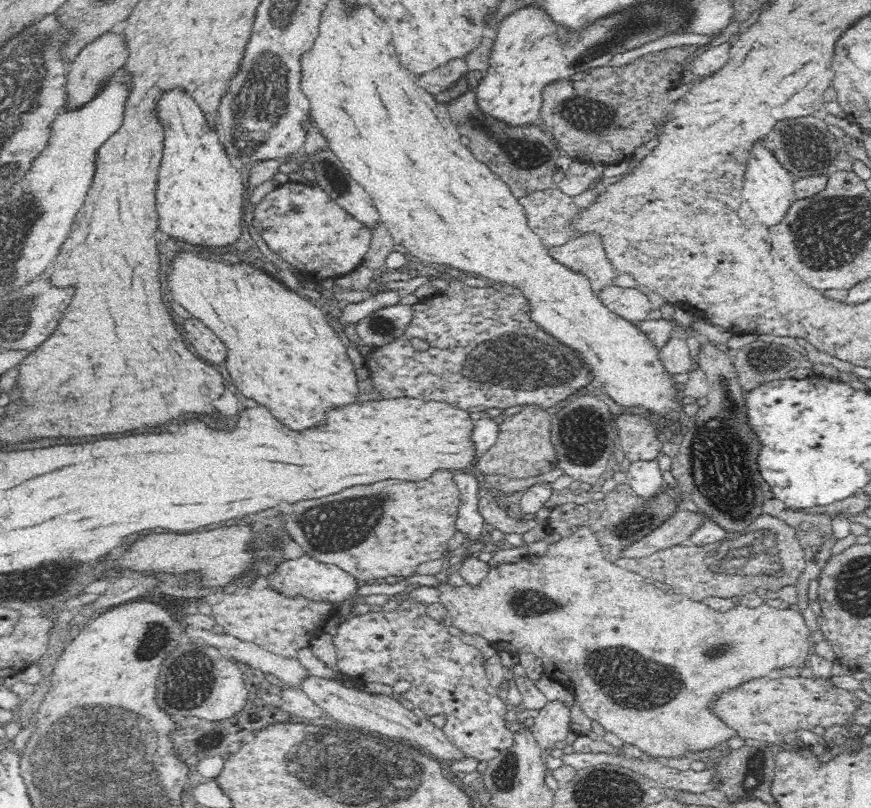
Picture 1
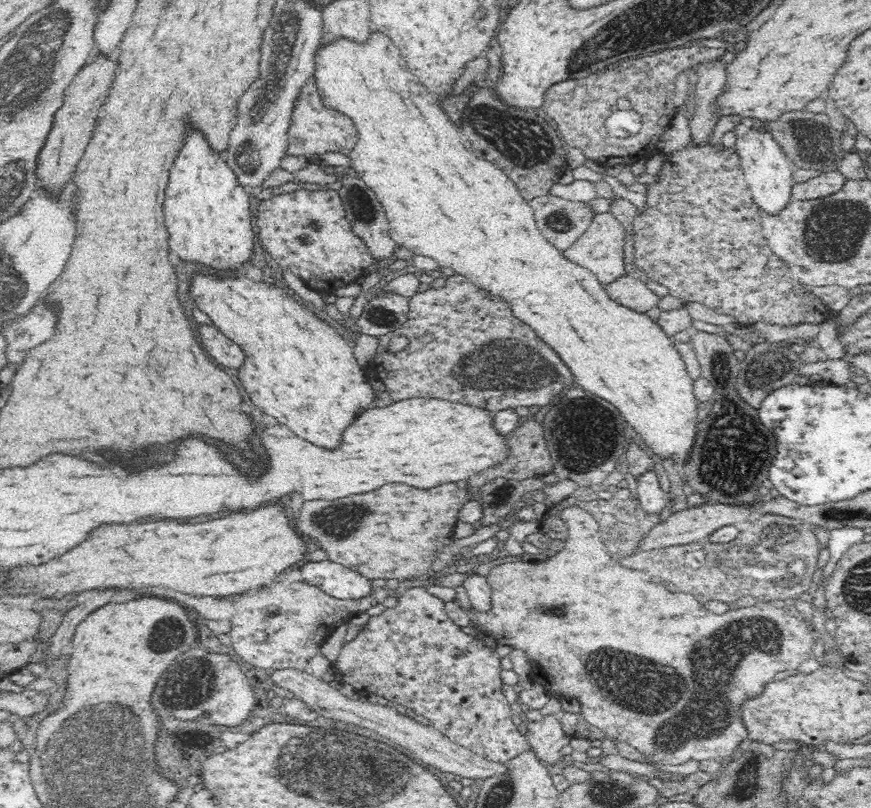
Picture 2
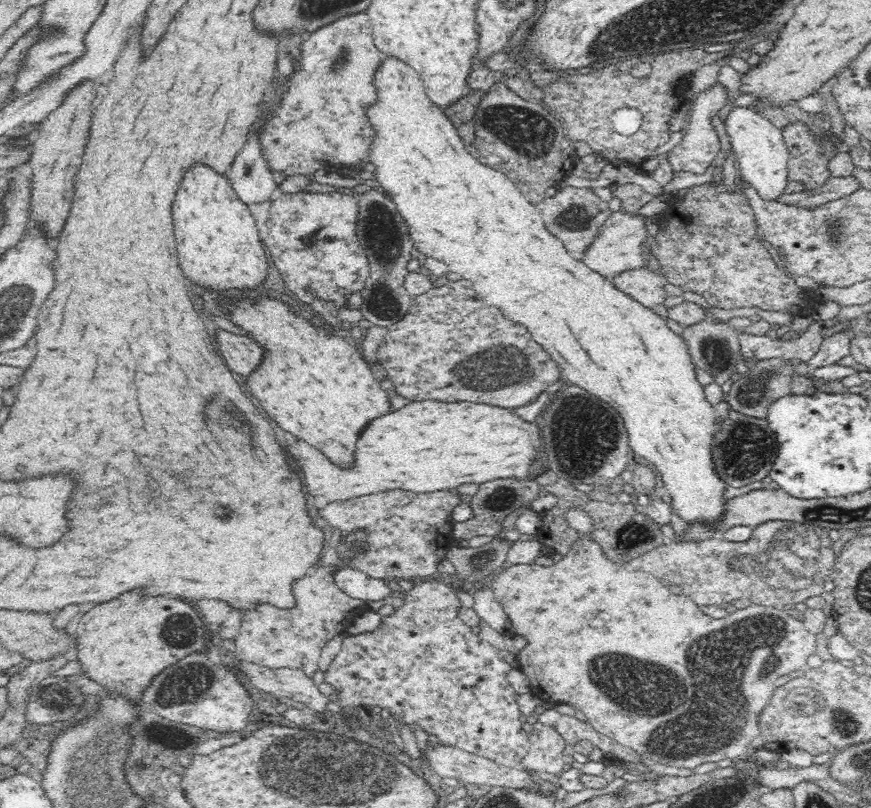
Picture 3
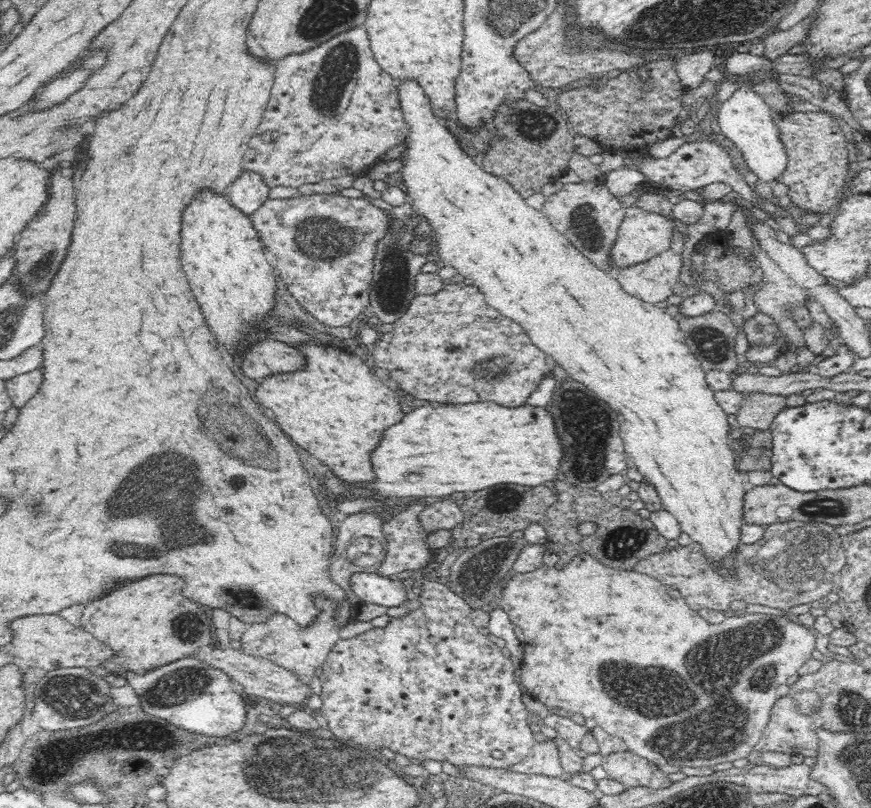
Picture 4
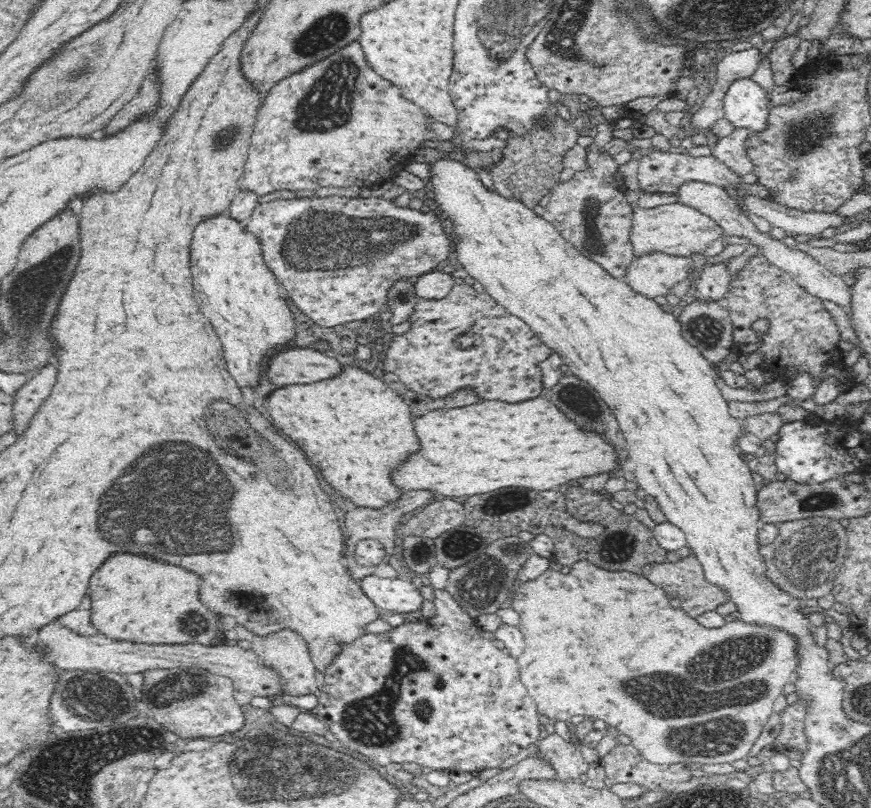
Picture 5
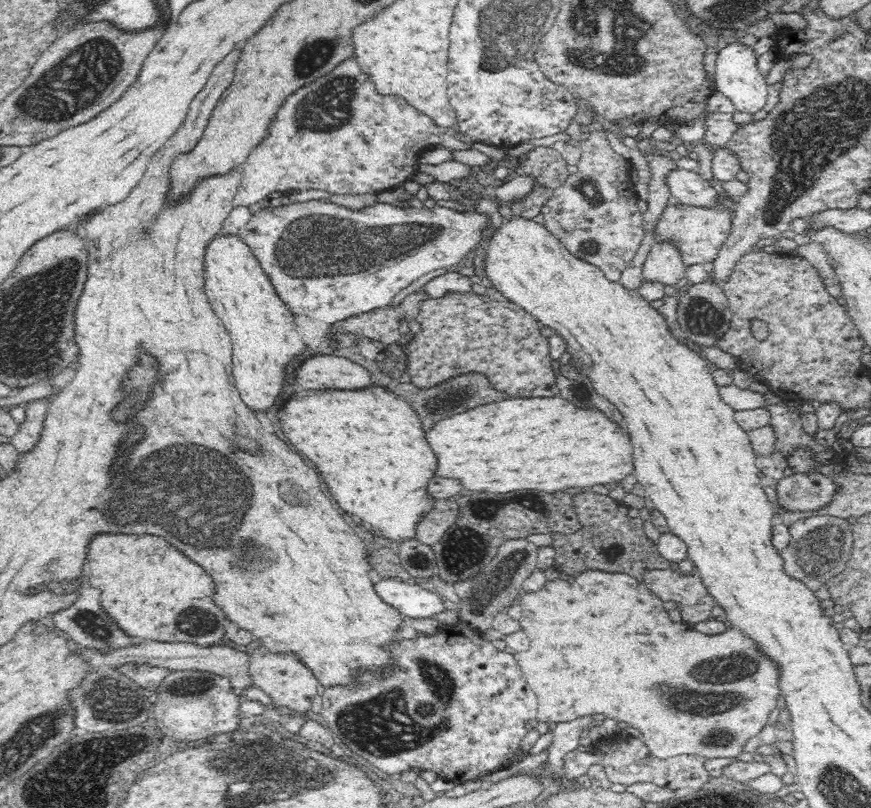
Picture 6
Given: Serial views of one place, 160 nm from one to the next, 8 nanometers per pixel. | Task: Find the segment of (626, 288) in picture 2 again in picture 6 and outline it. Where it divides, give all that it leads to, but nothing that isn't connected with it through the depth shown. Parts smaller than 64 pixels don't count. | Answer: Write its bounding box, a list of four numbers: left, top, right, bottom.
[642,244,686,286]

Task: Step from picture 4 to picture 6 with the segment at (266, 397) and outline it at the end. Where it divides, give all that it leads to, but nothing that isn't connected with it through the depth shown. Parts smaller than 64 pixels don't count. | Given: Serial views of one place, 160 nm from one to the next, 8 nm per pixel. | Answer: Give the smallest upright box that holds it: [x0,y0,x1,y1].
[276,385,436,543]

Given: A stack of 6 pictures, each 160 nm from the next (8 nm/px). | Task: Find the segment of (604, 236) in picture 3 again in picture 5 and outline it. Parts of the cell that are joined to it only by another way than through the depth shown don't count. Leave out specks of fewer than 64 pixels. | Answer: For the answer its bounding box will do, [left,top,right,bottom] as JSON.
[618,159,726,258]

